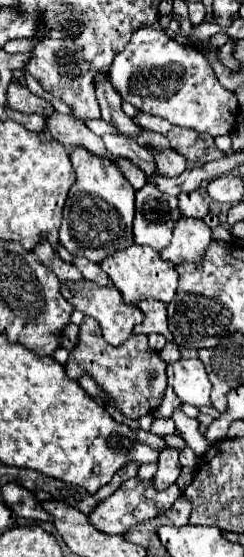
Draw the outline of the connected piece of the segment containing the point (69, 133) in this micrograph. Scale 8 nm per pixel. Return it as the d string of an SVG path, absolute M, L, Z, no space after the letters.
M60 113L48 115L46 117L46 131L56 141L60 141L64 147L80 145L80 147L86 147L88 151L92 151L92 153L96 153L100 157L106 157L106 159L112 159L112 161L118 159L118 157L112 157L106 151L104 141L98 135L94 135L82 121L74 119L72 115L60 115Z

